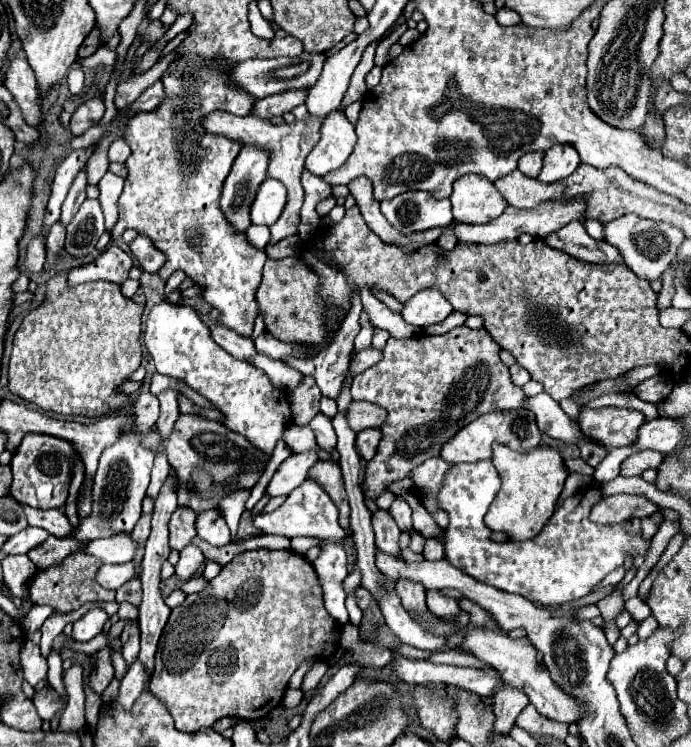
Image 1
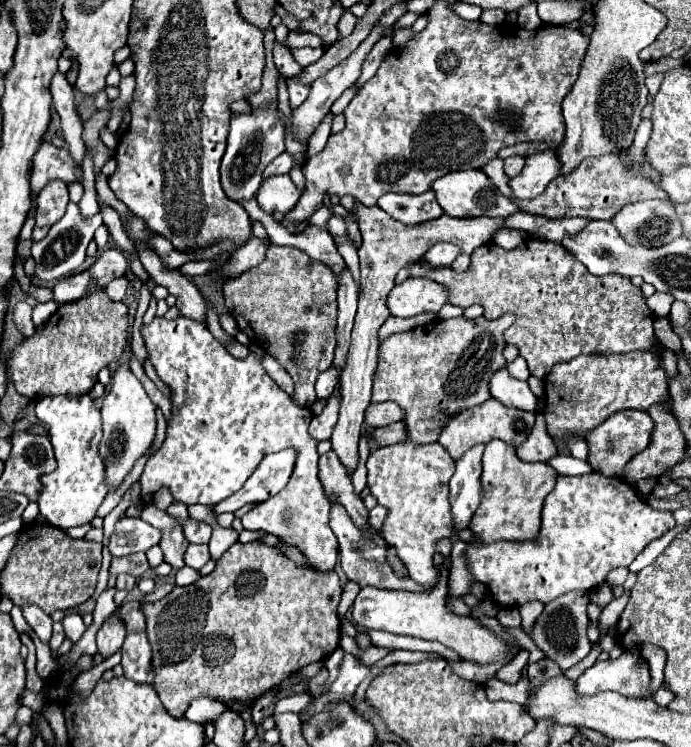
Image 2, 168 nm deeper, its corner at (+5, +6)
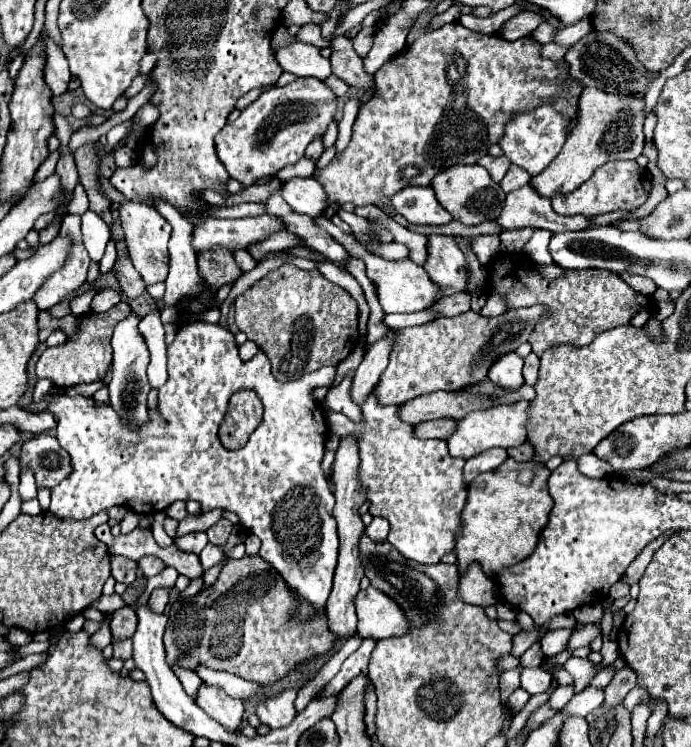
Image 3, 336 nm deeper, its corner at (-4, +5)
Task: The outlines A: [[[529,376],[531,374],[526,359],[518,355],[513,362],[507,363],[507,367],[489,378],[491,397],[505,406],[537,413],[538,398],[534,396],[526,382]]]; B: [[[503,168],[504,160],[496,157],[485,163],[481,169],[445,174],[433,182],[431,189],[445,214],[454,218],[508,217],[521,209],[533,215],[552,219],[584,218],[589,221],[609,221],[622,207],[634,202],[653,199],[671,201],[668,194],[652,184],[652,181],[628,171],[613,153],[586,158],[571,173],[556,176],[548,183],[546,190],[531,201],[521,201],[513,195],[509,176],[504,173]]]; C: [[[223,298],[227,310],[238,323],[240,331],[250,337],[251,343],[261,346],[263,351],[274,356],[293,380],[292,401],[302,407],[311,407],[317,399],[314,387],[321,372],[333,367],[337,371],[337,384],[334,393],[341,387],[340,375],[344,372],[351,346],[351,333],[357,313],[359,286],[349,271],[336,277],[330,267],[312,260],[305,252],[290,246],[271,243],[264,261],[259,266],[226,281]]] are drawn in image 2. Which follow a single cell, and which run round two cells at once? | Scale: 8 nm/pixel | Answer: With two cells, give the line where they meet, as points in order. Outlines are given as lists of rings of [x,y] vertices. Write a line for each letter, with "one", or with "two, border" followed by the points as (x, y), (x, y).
A: two, border (507, 367), (507, 371), (513, 377), (525, 381)
B: two, border (481, 168), (483, 173), (499, 191), (520, 208)
C: two, border (337, 277), (336, 345), (332, 359), (333, 366)

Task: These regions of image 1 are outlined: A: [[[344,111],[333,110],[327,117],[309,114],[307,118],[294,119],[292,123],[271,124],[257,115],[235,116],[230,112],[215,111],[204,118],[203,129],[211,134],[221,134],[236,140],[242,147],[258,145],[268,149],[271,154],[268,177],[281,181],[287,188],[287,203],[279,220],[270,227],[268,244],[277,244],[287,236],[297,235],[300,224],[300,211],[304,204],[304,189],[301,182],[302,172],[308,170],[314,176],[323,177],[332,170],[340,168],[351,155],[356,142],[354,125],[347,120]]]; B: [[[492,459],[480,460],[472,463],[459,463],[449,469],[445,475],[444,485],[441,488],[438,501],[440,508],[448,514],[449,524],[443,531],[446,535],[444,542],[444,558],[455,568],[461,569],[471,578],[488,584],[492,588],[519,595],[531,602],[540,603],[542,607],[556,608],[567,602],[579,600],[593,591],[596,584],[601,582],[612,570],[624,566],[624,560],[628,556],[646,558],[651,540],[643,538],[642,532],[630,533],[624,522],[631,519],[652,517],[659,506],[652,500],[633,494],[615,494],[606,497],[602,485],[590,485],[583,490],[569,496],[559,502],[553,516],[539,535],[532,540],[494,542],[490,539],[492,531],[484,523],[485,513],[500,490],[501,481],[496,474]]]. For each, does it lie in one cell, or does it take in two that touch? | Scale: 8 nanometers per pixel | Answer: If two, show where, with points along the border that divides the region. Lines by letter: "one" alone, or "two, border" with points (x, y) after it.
A: two, border (324, 117), (320, 125), (320, 137), (304, 159), (302, 166), (304, 169)
B: two, border (605, 497), (590, 510), (589, 517), (596, 523), (623, 522)

